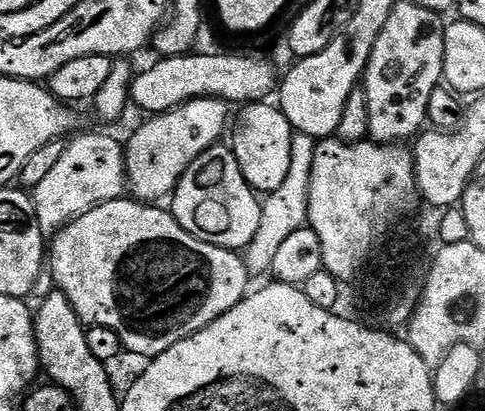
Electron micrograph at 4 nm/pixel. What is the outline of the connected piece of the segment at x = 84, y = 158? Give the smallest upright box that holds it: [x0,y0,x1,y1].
[34,134,126,236]

